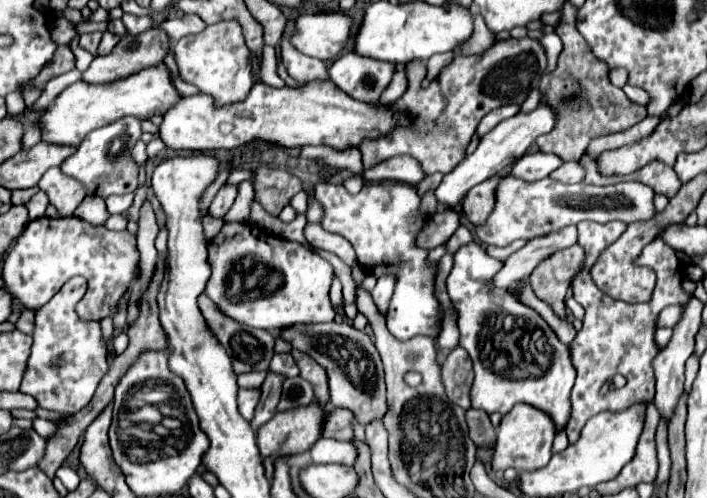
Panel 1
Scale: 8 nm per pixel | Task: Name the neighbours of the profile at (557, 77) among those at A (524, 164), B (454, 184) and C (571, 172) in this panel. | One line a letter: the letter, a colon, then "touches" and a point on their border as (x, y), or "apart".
A: touches (550, 152)
B: touches (555, 121)
C: touches (571, 160)

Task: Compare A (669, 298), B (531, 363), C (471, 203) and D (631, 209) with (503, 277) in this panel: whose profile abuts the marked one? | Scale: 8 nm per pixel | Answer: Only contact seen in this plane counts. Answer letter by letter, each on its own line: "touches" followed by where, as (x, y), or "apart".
A: touches (577, 234)
B: touches (501, 287)
C: apart
D: touches (552, 231)

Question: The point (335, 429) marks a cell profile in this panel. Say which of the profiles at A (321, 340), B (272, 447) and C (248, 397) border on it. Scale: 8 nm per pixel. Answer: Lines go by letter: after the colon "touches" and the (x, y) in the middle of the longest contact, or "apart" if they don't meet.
A: touches (346, 409)
B: touches (323, 423)
C: apart

